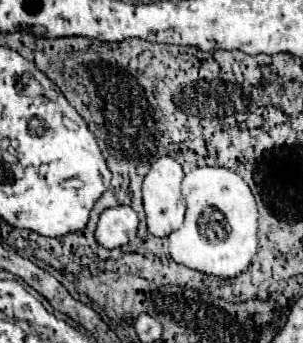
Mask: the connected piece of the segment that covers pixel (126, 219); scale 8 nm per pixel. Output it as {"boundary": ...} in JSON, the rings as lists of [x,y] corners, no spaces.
{"boundary":[[[110,207],[100,215],[96,241],[106,249],[126,245],[138,229],[138,215],[132,207]]]}

